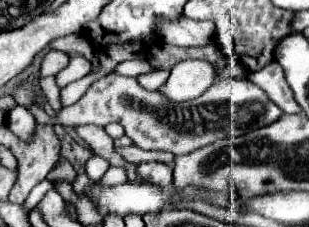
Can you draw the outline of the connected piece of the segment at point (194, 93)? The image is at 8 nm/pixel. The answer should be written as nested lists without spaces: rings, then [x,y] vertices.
[[[184,60],[170,70],[170,78],[158,90],[170,102],[186,102],[198,98],[214,84],[214,68],[204,60]]]

